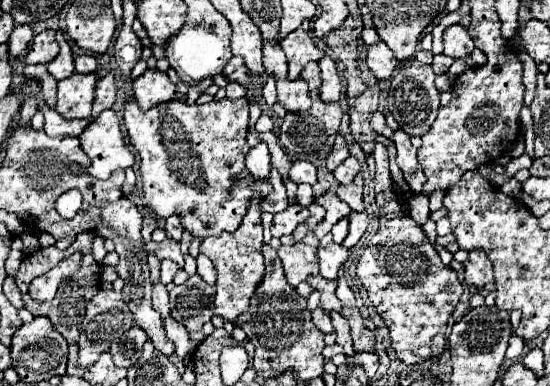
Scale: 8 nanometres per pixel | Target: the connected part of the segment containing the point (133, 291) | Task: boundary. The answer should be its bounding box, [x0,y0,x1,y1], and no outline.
[95,198,175,356]

